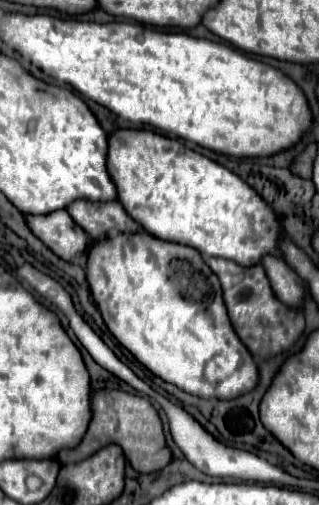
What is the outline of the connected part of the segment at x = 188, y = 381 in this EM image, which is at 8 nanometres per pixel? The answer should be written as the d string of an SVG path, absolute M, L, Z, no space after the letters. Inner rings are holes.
M148 232L118 234L118 240L116 234L108 234L100 242L94 242L90 250L86 250L86 280L108 330L152 374L200 398L216 396L230 400L244 392L250 392L256 386L258 368L246 346L236 336L232 324L228 324L230 320L226 314L218 276L208 270L204 256L198 250L168 240L158 240Z

